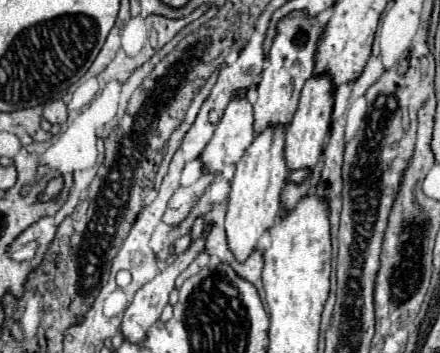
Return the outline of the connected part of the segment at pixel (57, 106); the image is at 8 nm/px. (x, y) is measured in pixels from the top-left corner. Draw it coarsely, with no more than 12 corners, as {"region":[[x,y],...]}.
{"region":[[61,99],[47,103],[43,117],[49,123],[67,121],[67,105]]}

